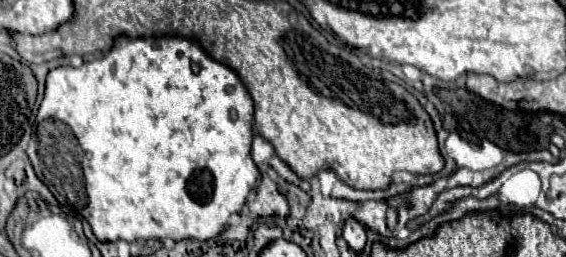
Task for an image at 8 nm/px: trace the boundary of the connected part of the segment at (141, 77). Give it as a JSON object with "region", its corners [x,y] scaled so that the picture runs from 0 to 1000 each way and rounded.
{"region":[[[207,136],[200,152],[200,183],[186,198],[178,222],[150,237],[143,261],[101,261],[83,284],[80,370],[65,440],[65,556],[51,556],[48,603],[58,634],[65,689],[87,728],[97,774],[154,852],[168,922],[175,938],[239,938],[239,930],[376,930],[390,899],[398,899],[408,829],[426,821],[440,743],[458,704],[458,658],[443,611],[443,541],[447,541],[447,385],[419,284],[401,253],[380,237],[362,206],[348,152],[330,152],[320,136],[288,136],[288,144],[228,144]]]}

